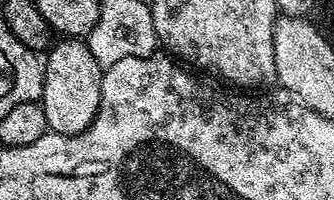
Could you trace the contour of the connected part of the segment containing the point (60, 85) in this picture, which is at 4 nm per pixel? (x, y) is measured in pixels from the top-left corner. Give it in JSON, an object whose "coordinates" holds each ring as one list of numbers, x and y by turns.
{"coordinates":[[63,38,46,51,41,105,50,133,80,134,89,129,101,100,103,72,104,67,93,60,93,52,89,52,86,41,78,38]]}

